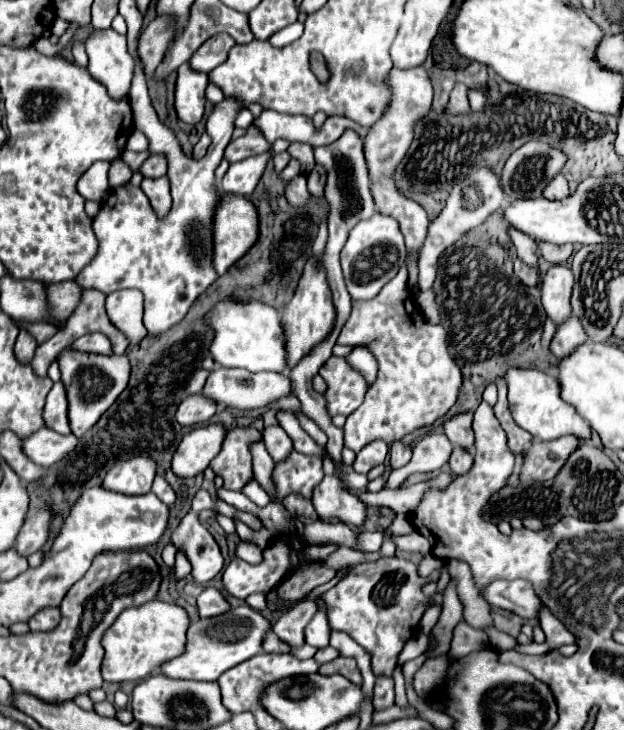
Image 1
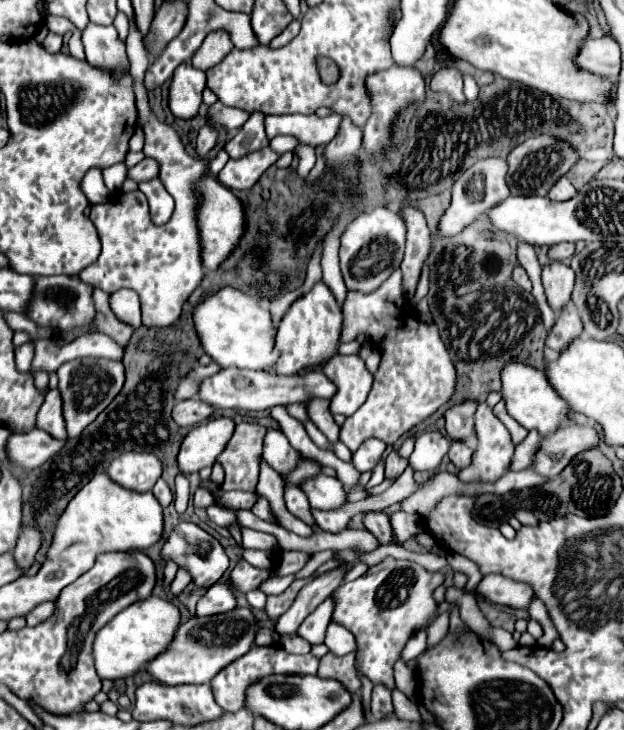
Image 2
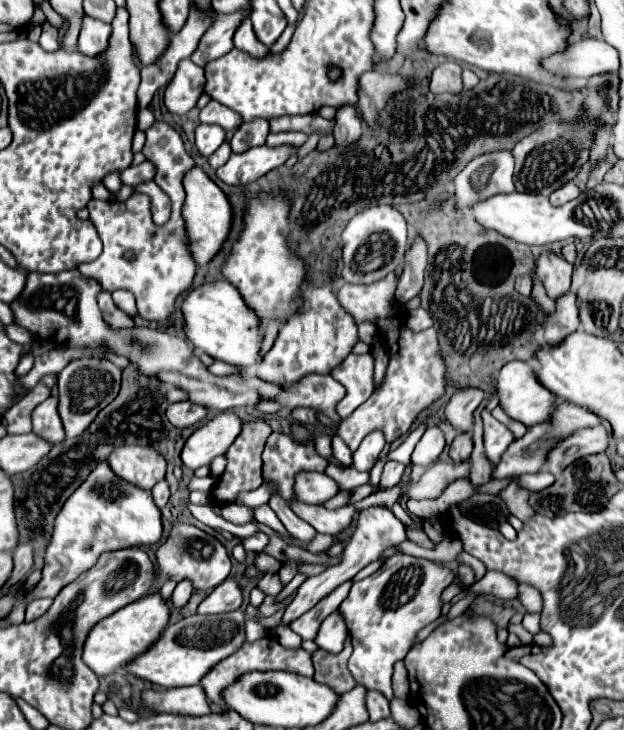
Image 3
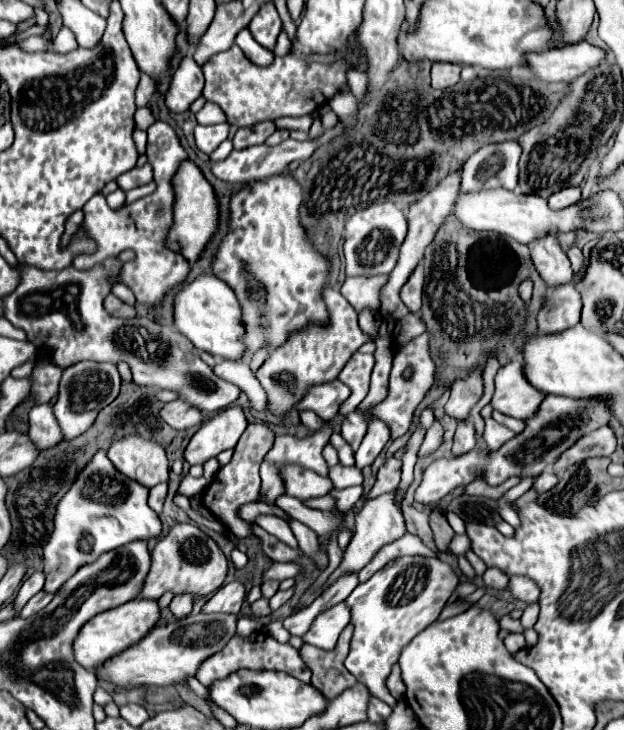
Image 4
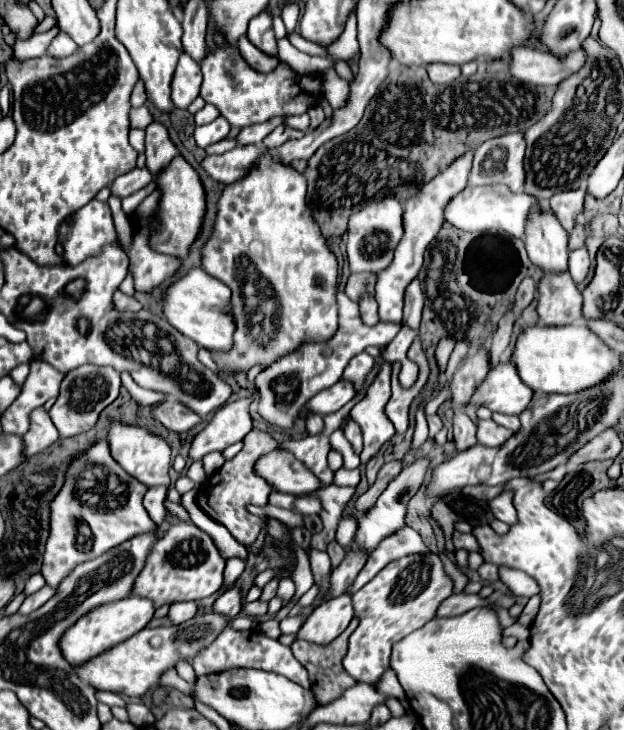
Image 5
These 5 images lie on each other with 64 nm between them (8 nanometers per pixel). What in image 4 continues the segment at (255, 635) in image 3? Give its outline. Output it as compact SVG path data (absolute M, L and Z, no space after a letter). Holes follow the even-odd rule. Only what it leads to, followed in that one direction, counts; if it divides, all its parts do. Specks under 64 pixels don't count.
M242 616L242 618L238 618L238 622L236 622L236 632L238 634L244 634L244 636L250 636L252 632L256 632L256 630L260 630L262 628L262 624L256 620L256 618L246 618L246 616Z

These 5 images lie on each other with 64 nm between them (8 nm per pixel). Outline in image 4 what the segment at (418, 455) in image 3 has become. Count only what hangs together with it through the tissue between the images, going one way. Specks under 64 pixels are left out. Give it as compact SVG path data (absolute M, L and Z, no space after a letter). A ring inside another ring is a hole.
M434 420L434 424L428 428L426 432L426 438L424 438L424 444L420 446L420 456L424 454L430 454L434 452L438 446L440 446L440 440L442 440L442 424L438 420Z

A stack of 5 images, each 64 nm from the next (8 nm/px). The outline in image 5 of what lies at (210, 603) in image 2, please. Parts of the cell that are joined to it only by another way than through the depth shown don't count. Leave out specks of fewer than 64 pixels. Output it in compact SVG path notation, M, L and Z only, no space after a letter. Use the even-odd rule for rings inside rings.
M236 586L224 590L224 592L218 596L218 600L216 600L216 604L214 604L214 610L216 610L218 614L222 614L222 616L228 616L228 618L238 616L240 610L242 610L240 590L238 590Z

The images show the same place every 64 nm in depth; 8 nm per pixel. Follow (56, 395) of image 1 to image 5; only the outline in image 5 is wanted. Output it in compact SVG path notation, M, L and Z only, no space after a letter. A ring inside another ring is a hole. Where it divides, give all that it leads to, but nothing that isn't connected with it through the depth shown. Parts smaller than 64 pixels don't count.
M36 408L36 412L32 412L30 416L30 430L22 436L24 456L34 456L36 452L42 452L56 440L58 440L58 432L48 412L44 408Z

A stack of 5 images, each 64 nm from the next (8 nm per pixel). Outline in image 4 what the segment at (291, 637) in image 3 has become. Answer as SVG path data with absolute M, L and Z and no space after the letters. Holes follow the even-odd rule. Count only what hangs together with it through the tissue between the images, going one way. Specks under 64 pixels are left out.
M272 620L272 622L266 624L264 628L266 628L266 632L268 632L272 638L276 638L278 642L288 642L288 638L290 638L290 634L284 630L284 626L282 626L280 620Z

